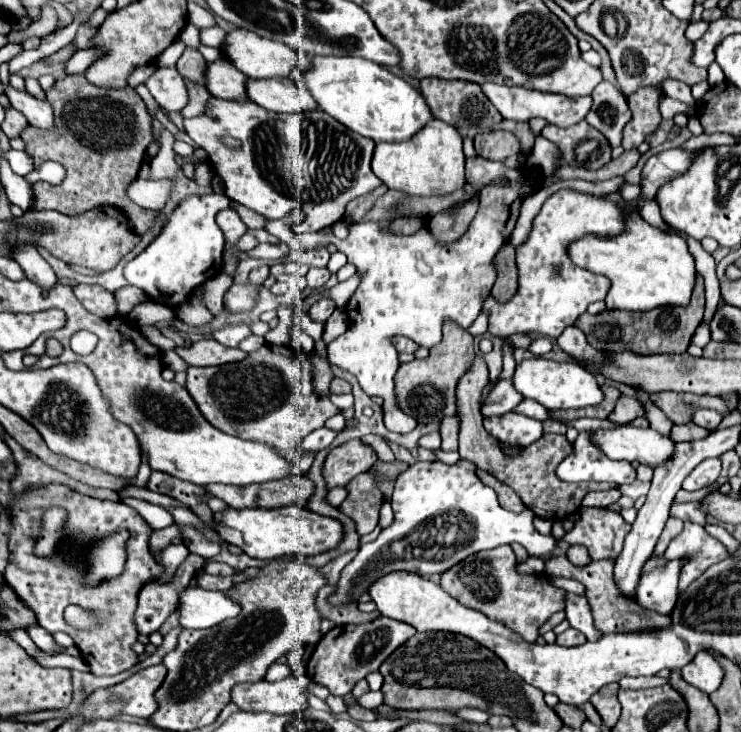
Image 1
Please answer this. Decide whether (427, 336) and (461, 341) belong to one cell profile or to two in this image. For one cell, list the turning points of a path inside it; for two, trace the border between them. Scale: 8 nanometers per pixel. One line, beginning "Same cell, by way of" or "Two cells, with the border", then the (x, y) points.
Two cells, with the border (430, 349), (441, 341), (443, 326), (446, 321), (453, 321), (461, 328), (466, 329)

